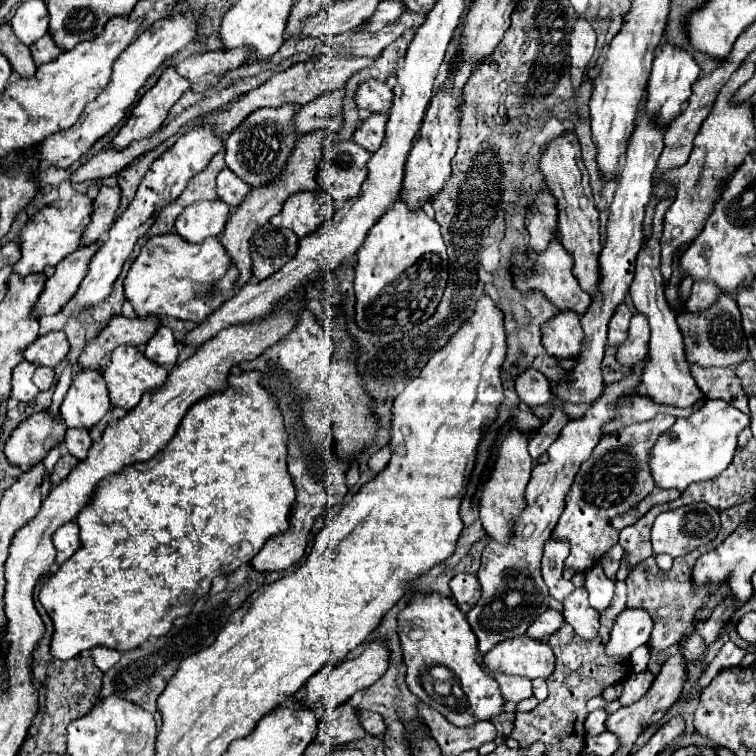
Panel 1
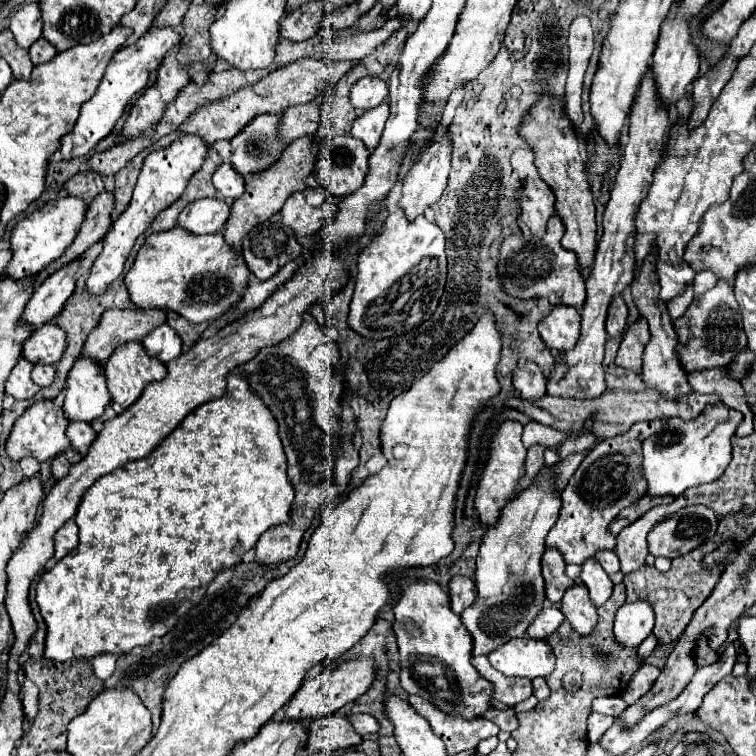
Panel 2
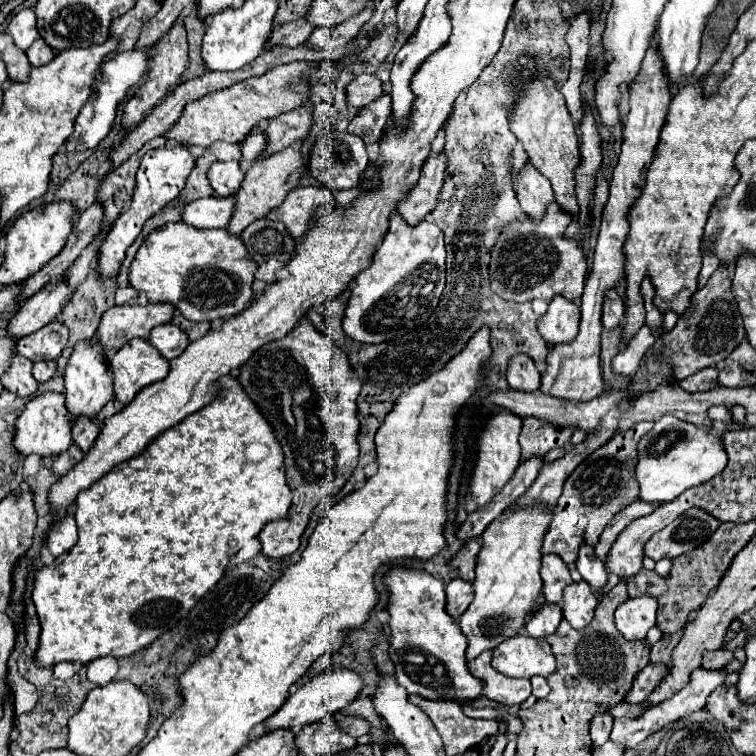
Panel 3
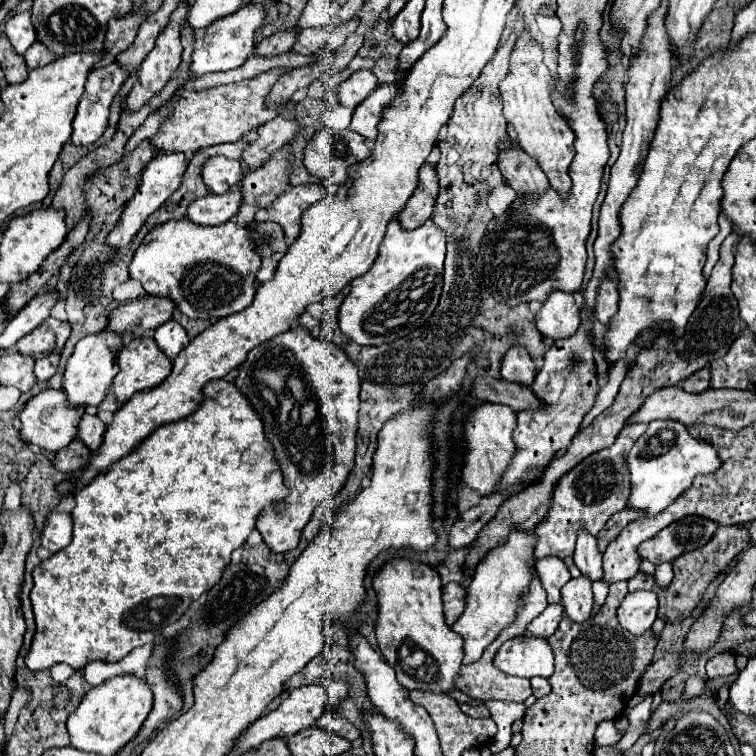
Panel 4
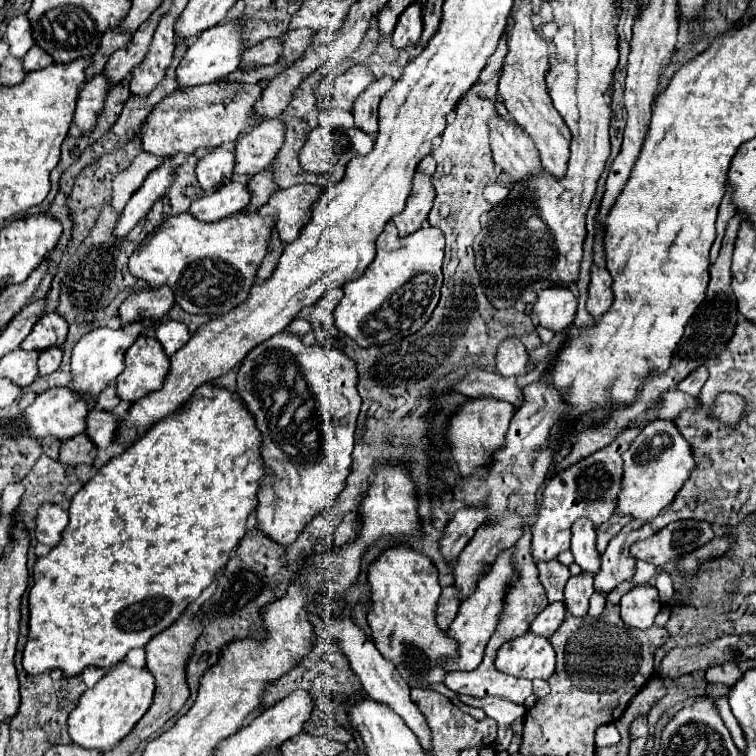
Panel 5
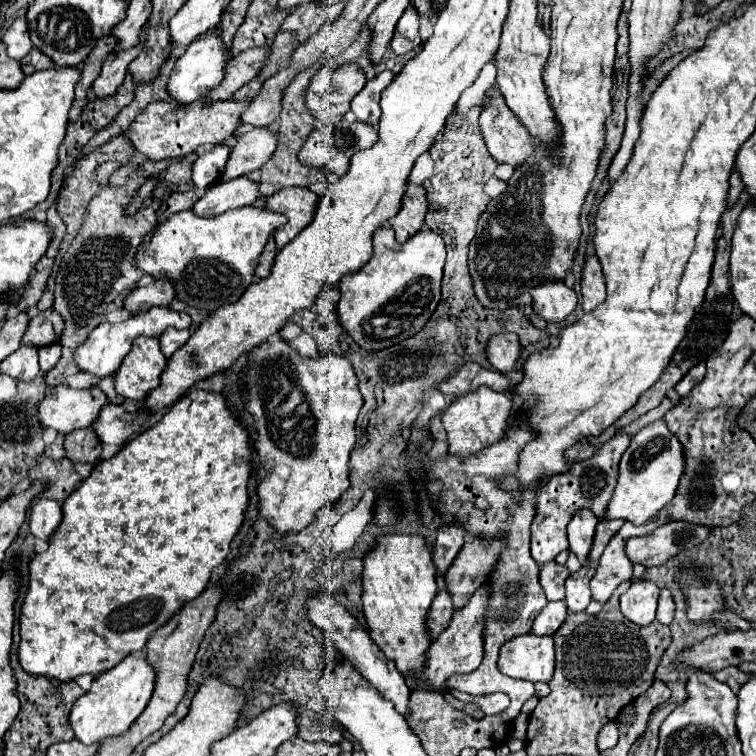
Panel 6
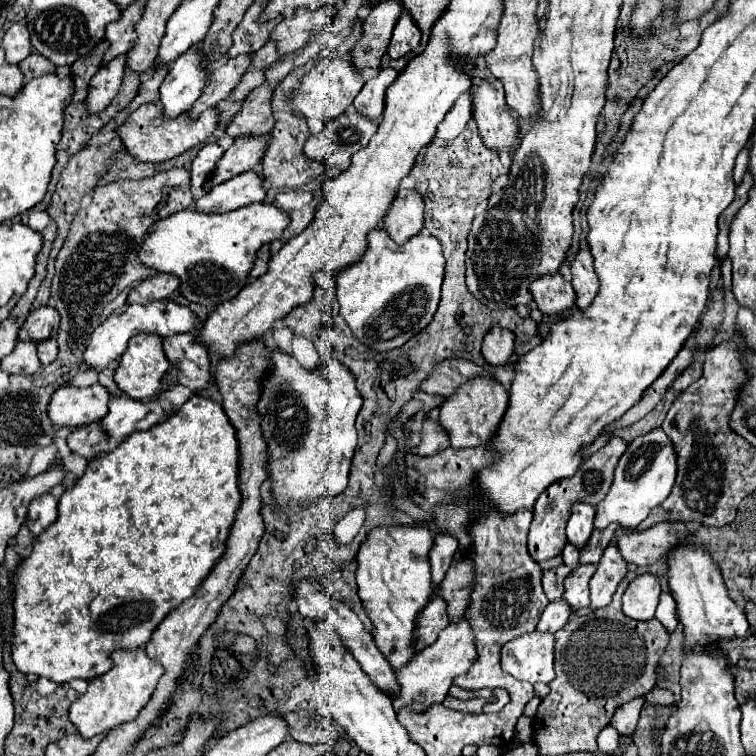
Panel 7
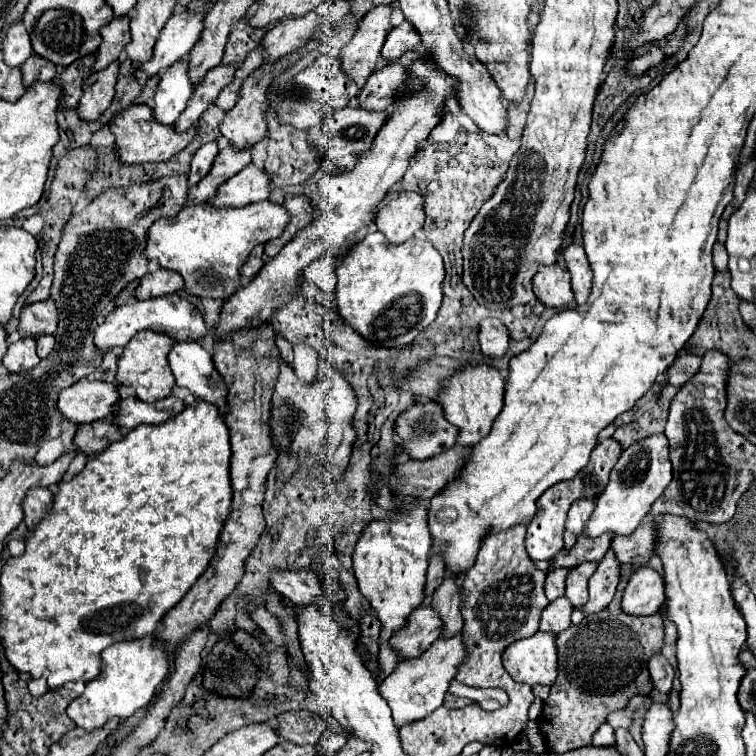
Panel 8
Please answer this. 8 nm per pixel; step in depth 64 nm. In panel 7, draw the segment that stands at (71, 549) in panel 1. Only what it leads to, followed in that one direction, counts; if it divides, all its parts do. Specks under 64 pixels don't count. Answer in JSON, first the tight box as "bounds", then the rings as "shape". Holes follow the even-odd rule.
{"bounds":[26,492,58,536],"shape":[[[50,492],[40,494],[34,500],[30,500],[28,514],[26,514],[26,526],[30,528],[34,536],[38,536],[46,528],[46,524],[52,524],[52,520],[56,520],[56,504],[58,500]]]}

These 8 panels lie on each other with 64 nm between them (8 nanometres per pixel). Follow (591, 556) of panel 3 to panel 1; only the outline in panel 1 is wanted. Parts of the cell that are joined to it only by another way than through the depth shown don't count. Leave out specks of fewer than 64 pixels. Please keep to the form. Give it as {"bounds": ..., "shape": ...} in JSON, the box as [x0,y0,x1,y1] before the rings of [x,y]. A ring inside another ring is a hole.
{"bounds":[584,564,614,612],"shape":[[[594,564],[592,568],[584,570],[586,576],[586,590],[590,594],[590,604],[592,608],[596,608],[598,612],[602,612],[604,608],[608,608],[612,596],[614,596],[614,582],[606,578],[604,570],[600,564]]]}

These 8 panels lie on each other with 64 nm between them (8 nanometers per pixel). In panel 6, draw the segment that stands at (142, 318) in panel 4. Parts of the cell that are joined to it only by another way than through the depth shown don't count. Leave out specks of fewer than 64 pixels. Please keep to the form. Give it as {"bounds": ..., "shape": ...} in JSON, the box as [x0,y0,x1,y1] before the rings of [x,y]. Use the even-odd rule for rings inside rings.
{"bounds":[124,278,174,312],"shape":[[[166,278],[152,280],[148,286],[138,286],[134,288],[126,300],[124,308],[128,312],[140,312],[150,306],[168,306],[174,298],[174,284]]]}

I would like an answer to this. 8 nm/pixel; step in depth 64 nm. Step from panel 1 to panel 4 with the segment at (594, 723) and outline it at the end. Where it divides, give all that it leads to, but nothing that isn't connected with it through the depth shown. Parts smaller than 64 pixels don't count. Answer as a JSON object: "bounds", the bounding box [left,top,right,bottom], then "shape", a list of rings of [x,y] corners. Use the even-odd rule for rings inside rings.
{"bounds":[596,720,620,746],"shape":[[[606,720],[604,724],[598,724],[596,728],[596,746],[608,746],[608,744],[618,744],[620,740],[620,732],[616,730],[614,722]]]}

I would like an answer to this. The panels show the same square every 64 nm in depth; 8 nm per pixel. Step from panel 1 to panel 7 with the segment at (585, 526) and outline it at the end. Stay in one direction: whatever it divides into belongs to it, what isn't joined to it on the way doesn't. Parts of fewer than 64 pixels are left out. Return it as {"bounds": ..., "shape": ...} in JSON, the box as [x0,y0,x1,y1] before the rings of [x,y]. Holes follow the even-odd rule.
{"bounds":[528,436,626,562],"shape":[[[612,436],[604,448],[600,448],[590,458],[586,458],[586,462],[582,464],[580,472],[576,472],[576,476],[558,480],[556,484],[548,486],[548,490],[544,490],[540,494],[540,498],[536,500],[536,506],[534,506],[534,518],[532,518],[530,532],[528,532],[528,552],[536,562],[550,560],[562,552],[562,548],[566,544],[564,528],[566,528],[572,504],[590,502],[592,506],[596,506],[608,494],[608,488],[612,484],[612,472],[618,464],[620,456],[624,454],[624,450],[626,450],[626,442],[622,438]]]}

